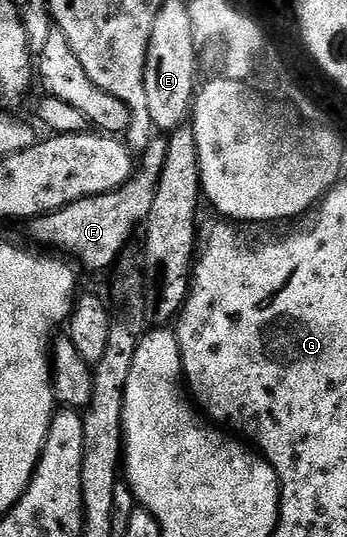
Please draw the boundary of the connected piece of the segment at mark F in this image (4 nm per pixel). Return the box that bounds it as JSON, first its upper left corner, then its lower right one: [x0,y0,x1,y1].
[30,137,169,270]

